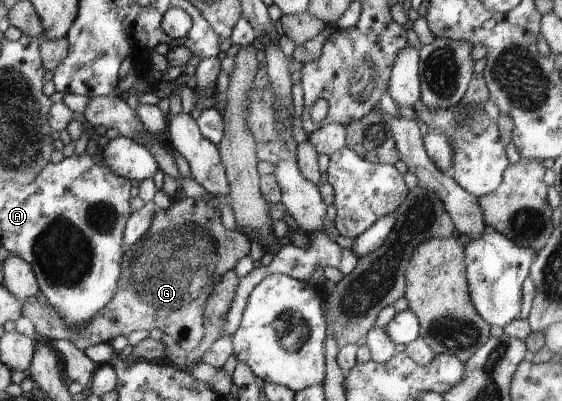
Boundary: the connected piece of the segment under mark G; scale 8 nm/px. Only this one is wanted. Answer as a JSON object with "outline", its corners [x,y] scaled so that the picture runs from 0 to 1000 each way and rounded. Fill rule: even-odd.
{"outline":[[[331,491],[308,504],[297,526],[281,519],[258,591],[217,643],[217,698],[203,748],[146,820],[119,815],[91,756],[41,761],[41,788],[59,803],[66,843],[126,850],[151,878],[158,863],[196,855],[210,838],[226,843],[237,825],[283,820],[333,878],[352,865],[363,838],[365,761],[379,716],[432,636],[445,636],[448,608],[436,584],[397,566],[390,521],[375,514],[379,494]]]}

